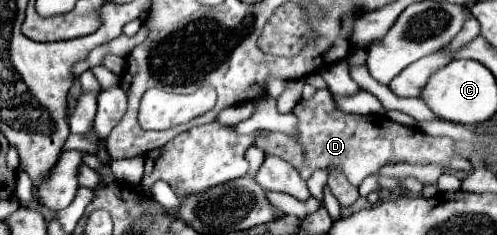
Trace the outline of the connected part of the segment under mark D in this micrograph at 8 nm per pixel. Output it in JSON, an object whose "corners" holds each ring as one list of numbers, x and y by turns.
{"corners":[[317,90,311,100,303,100,303,108,293,108,291,112,293,112,293,114,297,116,297,120,299,120,299,124,297,124,297,134,295,134,295,136,289,136,289,134,283,134,283,132,259,132,259,134,255,136,255,146,261,148,265,154,275,154,275,156,287,160,289,164,293,164,293,166,299,170,299,174,301,174,303,180,311,178,315,170,325,170,325,172,329,172,329,170,337,168,337,170,341,170,341,172,347,176,347,180,349,180,353,186,359,186,367,176,377,174,383,166,387,166,387,164,379,164,379,166,369,168,371,164,377,164,377,162,441,164,441,162,449,160,449,168,451,168,451,170,467,170,467,172,469,172,469,170,473,168,467,160,461,160,461,158,453,156,453,150,451,150,451,148,453,148,453,140,451,140,451,138,423,134,423,132,419,132,419,130,415,130,415,128,401,126,401,124,397,124,397,122,393,122,393,120,389,120,387,116,381,116,381,114,377,114,377,118,375,118,375,116,347,114,347,112,343,112,343,110,337,108,337,104,335,104,335,100,333,100,333,96,331,96,329,90]]}

